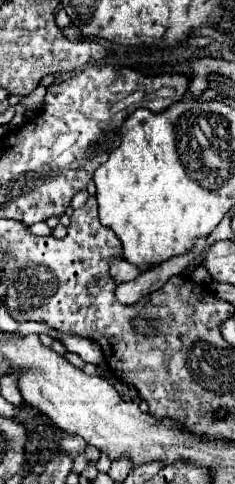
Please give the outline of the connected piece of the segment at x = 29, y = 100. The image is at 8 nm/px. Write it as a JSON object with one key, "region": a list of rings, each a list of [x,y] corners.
{"region":[[[38,86],[34,92],[30,92],[28,96],[22,98],[22,102],[18,104],[18,112],[24,114],[24,110],[38,110],[44,102],[44,94],[46,94],[46,86]]]}

